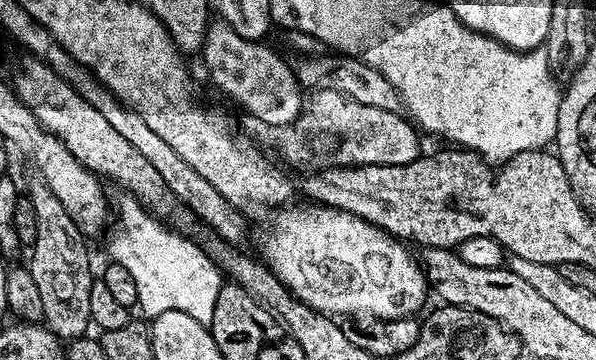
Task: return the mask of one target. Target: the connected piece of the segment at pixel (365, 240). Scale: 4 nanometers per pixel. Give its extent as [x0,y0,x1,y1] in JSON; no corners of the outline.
[262,206,429,320]

